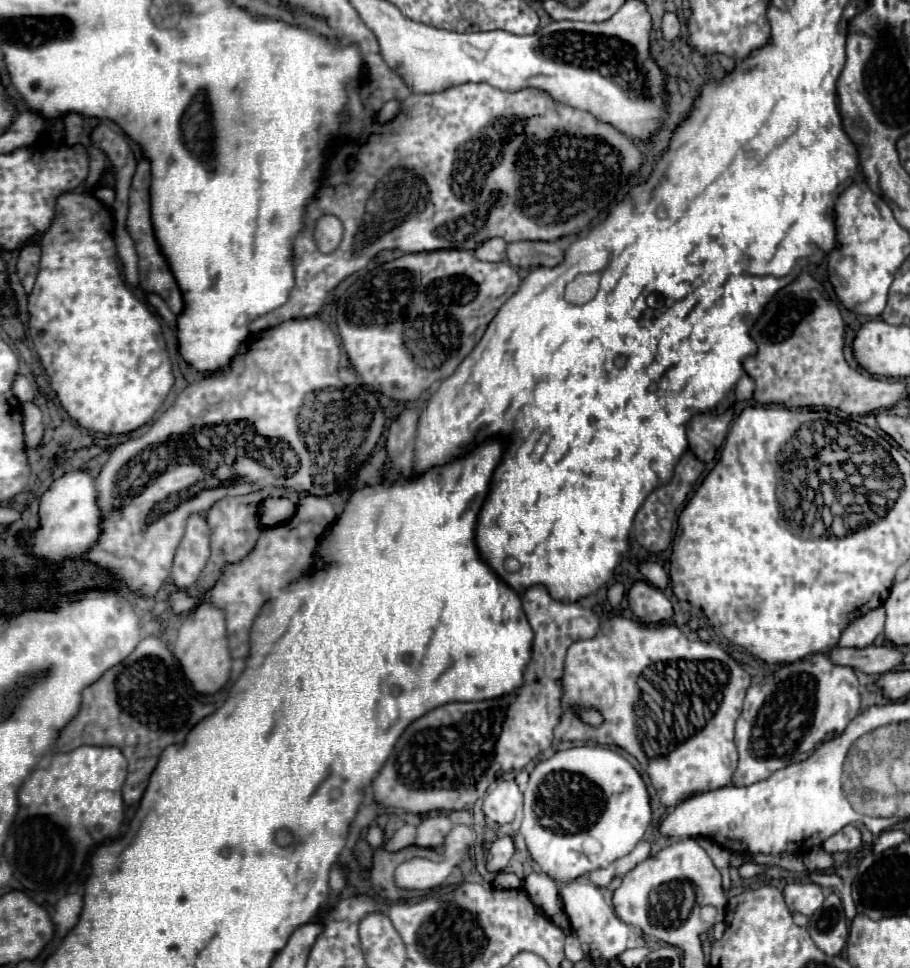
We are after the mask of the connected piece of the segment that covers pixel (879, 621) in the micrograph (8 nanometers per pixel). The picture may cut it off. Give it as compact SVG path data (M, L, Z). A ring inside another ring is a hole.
M876 607L872 609L872 613L858 617L848 625L848 629L844 629L838 647L854 647L854 649L870 647L882 631L884 631L884 609Z

